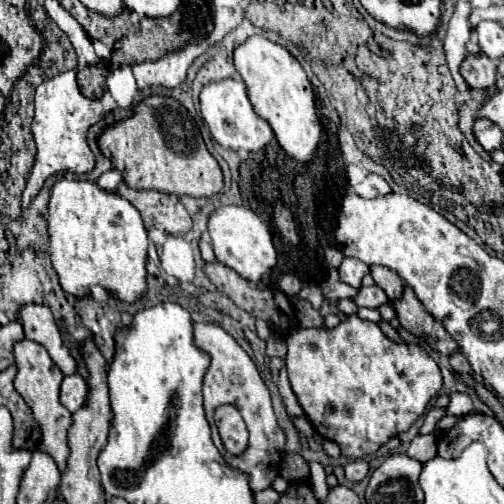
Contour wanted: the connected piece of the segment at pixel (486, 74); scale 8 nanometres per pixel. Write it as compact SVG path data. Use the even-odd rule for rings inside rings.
M469 54L461 64L461 74L463 74L465 82L477 90L495 86L497 76L499 76L497 64L493 60L489 60L485 54L479 54L479 56Z

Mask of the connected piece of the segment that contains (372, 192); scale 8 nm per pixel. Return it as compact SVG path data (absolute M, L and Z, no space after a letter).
M369 174L367 178L365 178L365 182L361 182L357 188L357 194L359 196L363 196L363 198L377 198L377 196L387 196L387 194L391 194L391 188L389 188L389 184L381 178L381 176L377 176L377 174Z

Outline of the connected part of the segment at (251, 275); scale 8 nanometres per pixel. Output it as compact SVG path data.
M221 206L209 218L209 234L213 238L213 250L221 264L235 270L239 276L251 282L261 282L269 278L275 264L277 252L271 240L269 226L249 208L243 206Z

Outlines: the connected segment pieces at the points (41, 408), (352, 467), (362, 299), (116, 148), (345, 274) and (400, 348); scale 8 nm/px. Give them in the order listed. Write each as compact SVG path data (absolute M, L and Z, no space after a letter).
M33 340L17 342L13 352L15 352L15 362L17 362L15 390L23 396L23 400L27 402L27 406L33 412L33 418L37 420L37 424L41 428L41 442L39 442L37 450L47 452L57 462L59 470L63 472L65 466L67 466L67 456L69 456L67 430L73 424L71 412L67 412L67 408L63 408L63 404L59 404L59 384L63 382L63 374L53 364L47 350L41 344L33 342Z
M355 460L345 466L345 474L351 482L361 482L367 476L367 470L369 470L369 464L365 460Z
M371 286L371 288L359 288L359 294L353 298L353 302L357 306L365 306L365 308L379 308L379 306L387 304L389 298L379 286Z
M149 96L135 114L123 122L109 126L99 138L101 150L111 150L107 156L115 170L125 178L125 184L135 190L157 190L175 196L215 196L223 190L223 172L217 160L205 148L195 120L185 106L173 98Z
M345 258L343 264L339 266L339 274L341 274L343 282L347 282L353 288L359 288L363 276L369 274L369 266L357 258Z
M359 316L345 318L337 328L303 328L287 336L285 366L289 382L305 416L321 438L339 444L343 456L361 458L377 452L389 438L409 430L409 426L425 412L429 400L441 388L441 372L437 362L415 344L391 342L377 324Z

